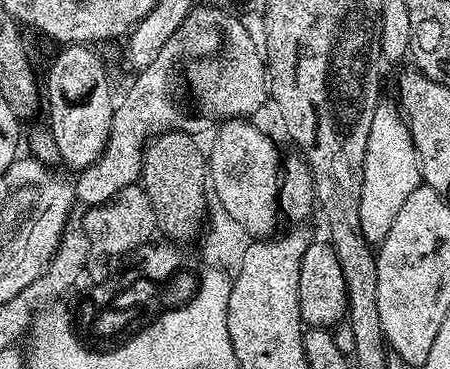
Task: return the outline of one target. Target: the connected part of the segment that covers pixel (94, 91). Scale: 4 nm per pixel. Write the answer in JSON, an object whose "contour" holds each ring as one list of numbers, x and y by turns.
{"contour":[[64,45,48,67,46,83,47,126,58,145,63,166,83,169,96,163,103,153,110,133,114,98,108,93,108,75,104,63,88,45]]}

